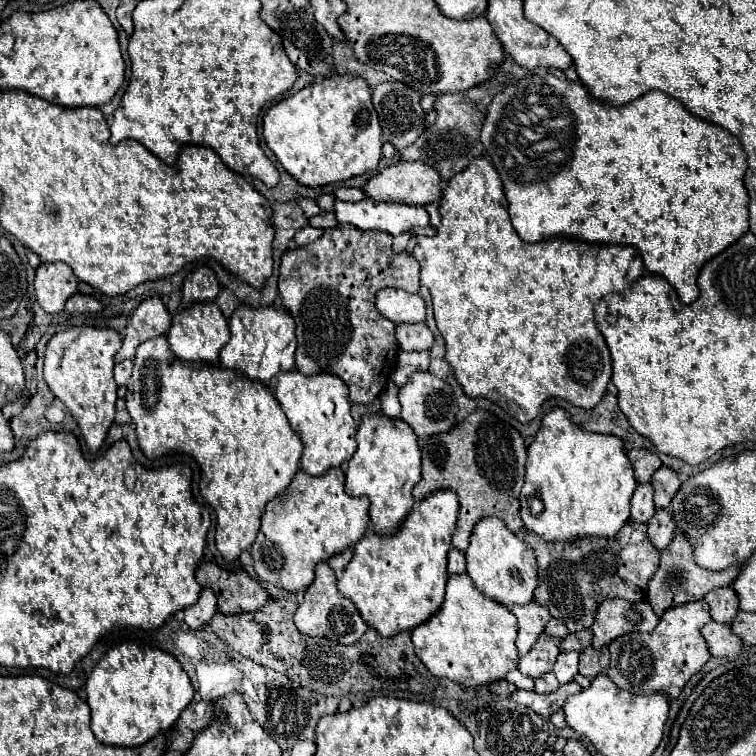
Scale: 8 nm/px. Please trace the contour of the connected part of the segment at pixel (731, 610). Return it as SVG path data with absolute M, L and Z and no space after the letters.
M718 587L710 591L704 601L710 607L710 617L716 623L730 623L738 613L738 595L732 587Z

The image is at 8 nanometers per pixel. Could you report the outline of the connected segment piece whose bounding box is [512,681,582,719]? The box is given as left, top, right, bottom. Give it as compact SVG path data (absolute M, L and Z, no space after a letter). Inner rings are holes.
M572 681L572 683L560 685L556 691L548 693L548 695L540 695L540 693L536 693L536 691L514 691L514 693L512 693L512 699L514 699L516 703L532 709L532 711L538 713L540 717L546 717L546 719L548 719L552 713L556 713L556 711L564 705L564 701L566 701L570 695L580 693L580 691L582 691L582 687L580 687L576 681Z

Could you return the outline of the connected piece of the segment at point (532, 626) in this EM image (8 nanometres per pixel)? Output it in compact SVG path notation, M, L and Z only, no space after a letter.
M536 601L528 605L512 605L510 611L516 615L518 621L518 639L516 639L518 651L520 655L526 655L540 637L540 633L544 631L544 627L548 625L550 613L546 607L538 605Z

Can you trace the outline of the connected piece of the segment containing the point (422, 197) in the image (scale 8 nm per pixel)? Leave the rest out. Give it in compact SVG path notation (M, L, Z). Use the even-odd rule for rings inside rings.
M398 161L372 177L364 193L376 201L396 201L408 205L426 205L442 195L442 179L434 167L420 161Z

